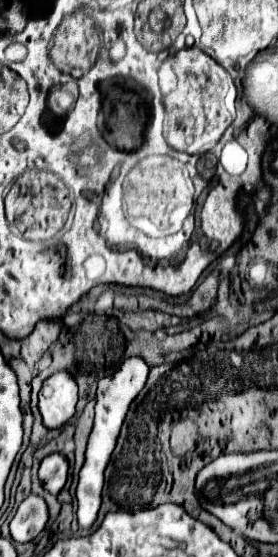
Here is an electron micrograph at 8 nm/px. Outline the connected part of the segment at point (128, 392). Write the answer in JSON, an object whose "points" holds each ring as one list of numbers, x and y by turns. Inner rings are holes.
{"points":[[128,357,120,369,114,375,102,377,98,381,98,395,96,395,96,419,94,419,94,429,88,439,88,449,86,449,86,461,80,471,80,481,76,489,78,497,78,525,80,529,90,529,98,517,98,509,102,503,102,485,104,485,104,469,110,463,110,455,116,447,116,439,120,435,124,417,128,413,130,403,136,399,136,395,144,389,144,383,148,379,150,367,142,357]]}

